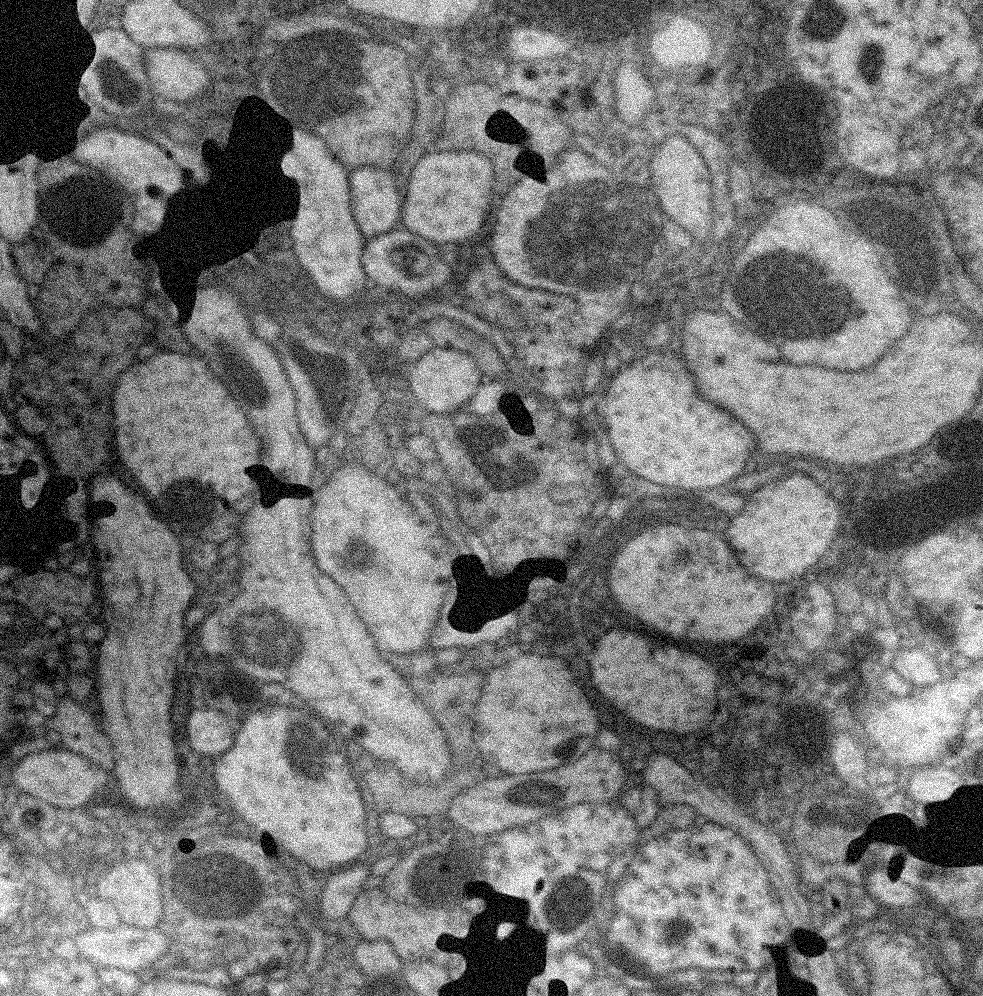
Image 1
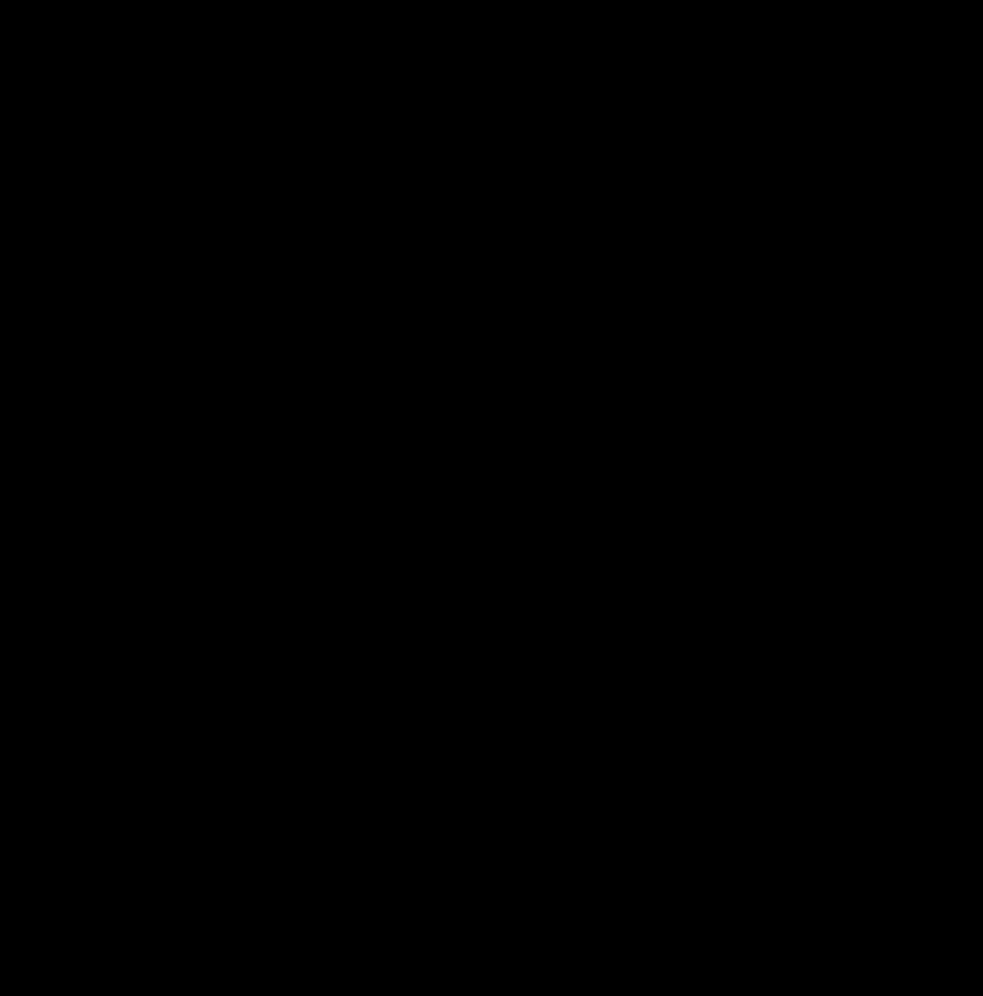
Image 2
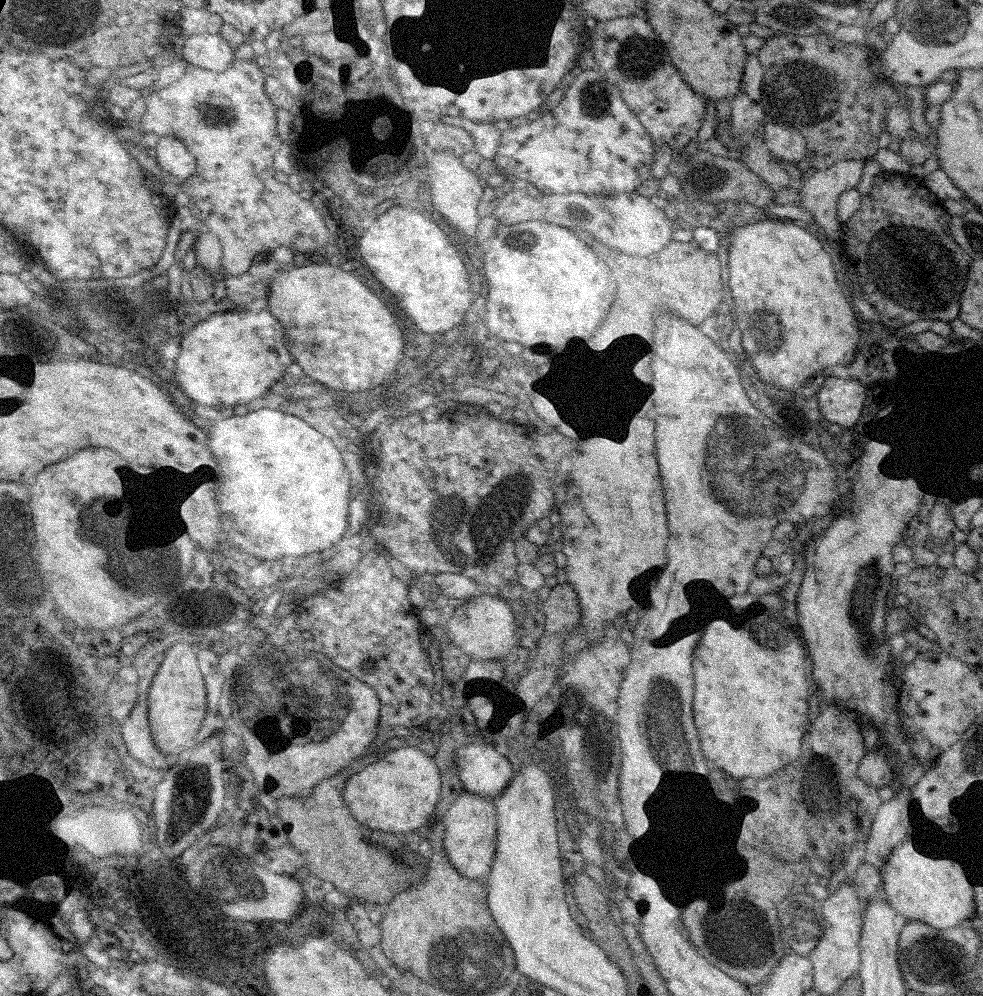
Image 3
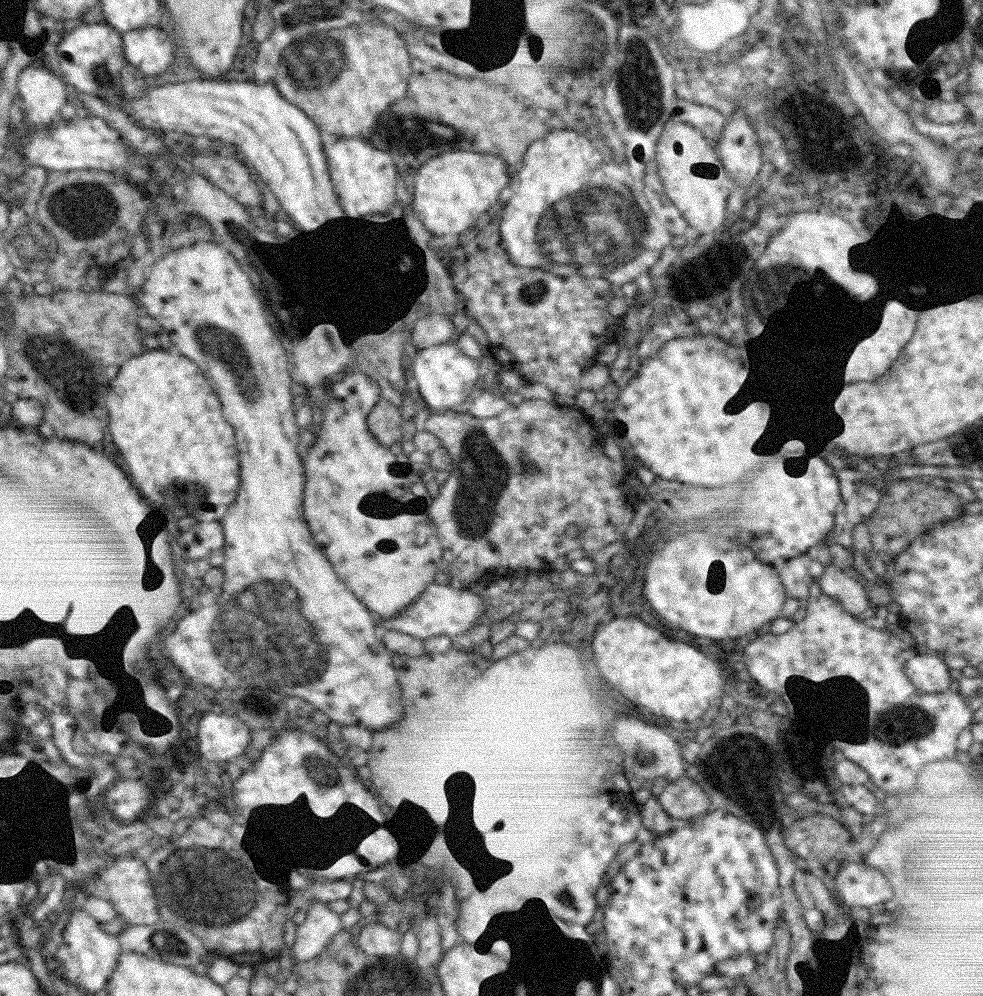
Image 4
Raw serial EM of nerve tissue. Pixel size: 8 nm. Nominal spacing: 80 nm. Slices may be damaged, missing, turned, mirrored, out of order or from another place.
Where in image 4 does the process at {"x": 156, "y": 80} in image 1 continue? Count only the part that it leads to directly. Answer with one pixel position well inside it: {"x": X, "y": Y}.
{"x": 151, "y": 51}

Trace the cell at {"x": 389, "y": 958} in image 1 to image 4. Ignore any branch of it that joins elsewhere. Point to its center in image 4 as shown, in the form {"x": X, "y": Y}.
{"x": 377, "y": 940}

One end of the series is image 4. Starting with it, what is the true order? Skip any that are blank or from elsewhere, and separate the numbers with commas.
4, 3, 1

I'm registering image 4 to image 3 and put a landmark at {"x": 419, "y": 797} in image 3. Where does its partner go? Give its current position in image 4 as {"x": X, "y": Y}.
{"x": 429, "y": 197}

